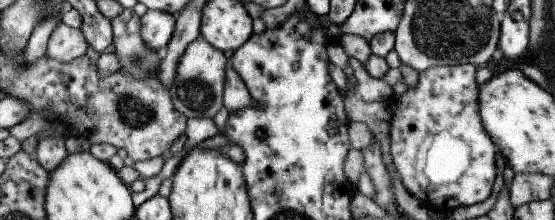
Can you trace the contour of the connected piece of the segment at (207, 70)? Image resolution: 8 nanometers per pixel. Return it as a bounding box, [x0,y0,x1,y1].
[168,37,228,119]

